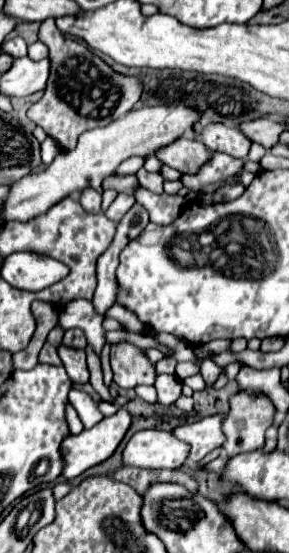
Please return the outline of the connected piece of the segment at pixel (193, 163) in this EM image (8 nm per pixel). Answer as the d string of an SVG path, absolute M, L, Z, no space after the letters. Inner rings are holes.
M183 135L171 145L155 151L155 157L161 163L177 169L179 173L195 173L209 159L209 155L211 153L207 151L207 147L199 139L189 135Z

